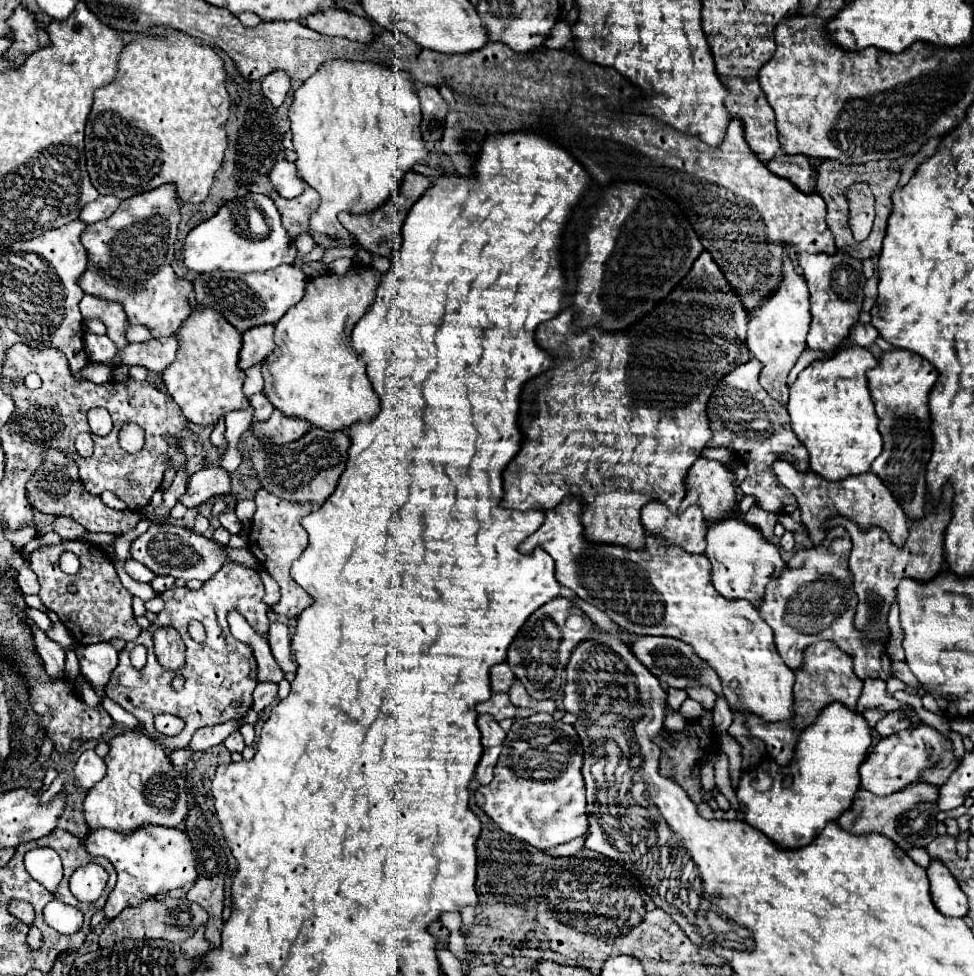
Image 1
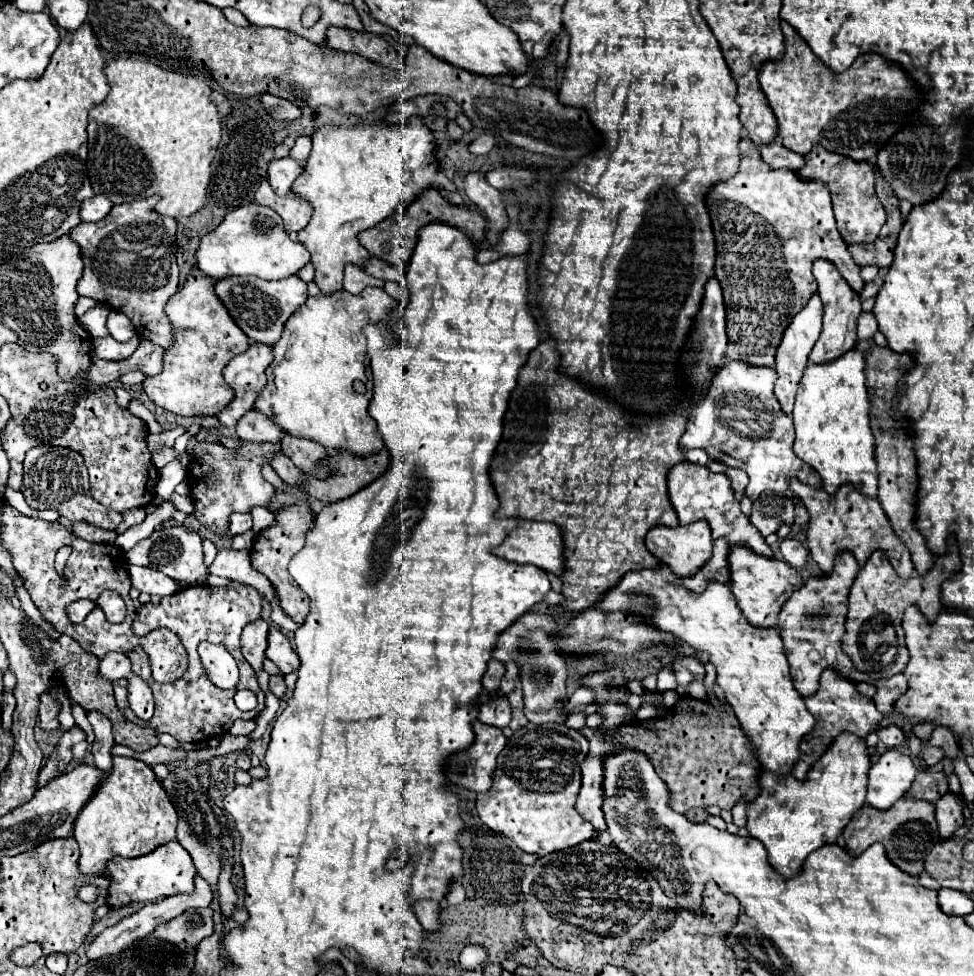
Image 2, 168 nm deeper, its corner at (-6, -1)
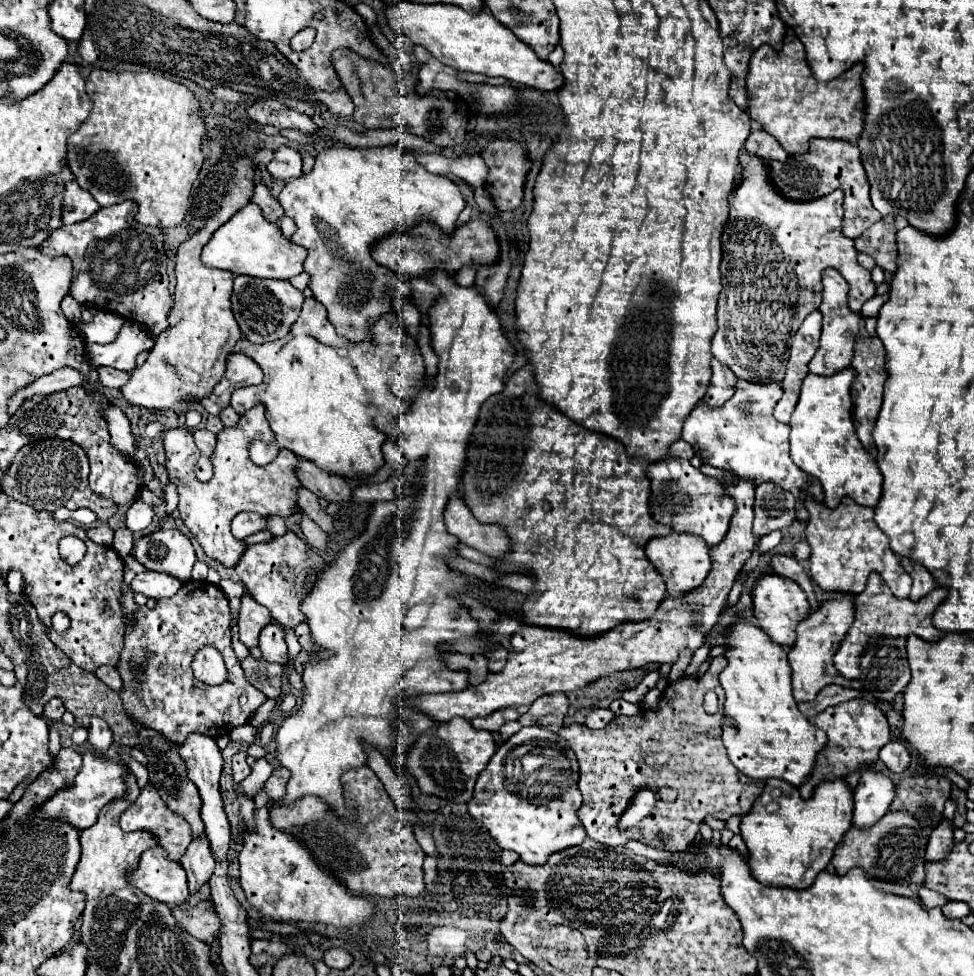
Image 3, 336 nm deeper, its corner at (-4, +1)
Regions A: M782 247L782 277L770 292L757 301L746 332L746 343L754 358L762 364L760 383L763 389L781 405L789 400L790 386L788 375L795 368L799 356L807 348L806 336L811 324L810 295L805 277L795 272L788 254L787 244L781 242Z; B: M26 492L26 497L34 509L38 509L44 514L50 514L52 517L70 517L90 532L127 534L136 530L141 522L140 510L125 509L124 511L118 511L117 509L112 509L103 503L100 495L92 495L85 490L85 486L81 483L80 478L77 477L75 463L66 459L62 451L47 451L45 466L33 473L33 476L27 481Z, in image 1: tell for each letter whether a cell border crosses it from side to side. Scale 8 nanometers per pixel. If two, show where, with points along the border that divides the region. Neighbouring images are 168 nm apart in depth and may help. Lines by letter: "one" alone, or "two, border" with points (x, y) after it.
A: one
B: one

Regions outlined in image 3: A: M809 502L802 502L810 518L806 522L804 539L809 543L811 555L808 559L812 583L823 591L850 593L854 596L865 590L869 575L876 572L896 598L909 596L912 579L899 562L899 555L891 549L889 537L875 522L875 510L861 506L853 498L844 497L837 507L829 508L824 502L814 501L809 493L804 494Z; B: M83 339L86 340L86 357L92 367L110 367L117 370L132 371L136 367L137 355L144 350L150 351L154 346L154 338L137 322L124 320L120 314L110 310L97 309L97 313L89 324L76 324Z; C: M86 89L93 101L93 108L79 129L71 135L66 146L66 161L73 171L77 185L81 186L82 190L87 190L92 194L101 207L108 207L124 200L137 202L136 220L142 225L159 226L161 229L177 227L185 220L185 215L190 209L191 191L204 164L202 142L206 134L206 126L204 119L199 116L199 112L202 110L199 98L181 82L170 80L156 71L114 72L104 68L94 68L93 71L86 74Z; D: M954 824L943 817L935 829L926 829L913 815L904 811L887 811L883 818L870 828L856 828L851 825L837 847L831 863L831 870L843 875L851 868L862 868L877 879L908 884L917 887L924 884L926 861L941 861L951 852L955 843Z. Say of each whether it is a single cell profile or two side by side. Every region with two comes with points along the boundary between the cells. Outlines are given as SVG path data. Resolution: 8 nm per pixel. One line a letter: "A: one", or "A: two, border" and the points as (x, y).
A: one
B: two, border (126, 320), (113, 341), (86, 343)
C: one
D: two, border (931, 830), (925, 846), (925, 861)

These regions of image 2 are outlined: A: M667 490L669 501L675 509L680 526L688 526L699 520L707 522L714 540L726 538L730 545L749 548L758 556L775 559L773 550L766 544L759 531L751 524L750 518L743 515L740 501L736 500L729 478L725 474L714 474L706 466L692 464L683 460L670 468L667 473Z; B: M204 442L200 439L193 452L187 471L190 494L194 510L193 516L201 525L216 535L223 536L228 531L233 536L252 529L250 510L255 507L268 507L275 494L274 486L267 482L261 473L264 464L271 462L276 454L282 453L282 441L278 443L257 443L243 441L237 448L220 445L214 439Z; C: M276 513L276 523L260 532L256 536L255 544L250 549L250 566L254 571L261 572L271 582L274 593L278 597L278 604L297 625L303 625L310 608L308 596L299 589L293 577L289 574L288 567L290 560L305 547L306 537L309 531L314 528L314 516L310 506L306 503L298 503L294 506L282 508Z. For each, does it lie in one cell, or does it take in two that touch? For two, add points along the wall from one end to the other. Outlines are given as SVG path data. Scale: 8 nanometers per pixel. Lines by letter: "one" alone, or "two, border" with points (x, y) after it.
A: one
B: two, border (249, 513), (234, 512), (229, 517), (228, 530)
C: one

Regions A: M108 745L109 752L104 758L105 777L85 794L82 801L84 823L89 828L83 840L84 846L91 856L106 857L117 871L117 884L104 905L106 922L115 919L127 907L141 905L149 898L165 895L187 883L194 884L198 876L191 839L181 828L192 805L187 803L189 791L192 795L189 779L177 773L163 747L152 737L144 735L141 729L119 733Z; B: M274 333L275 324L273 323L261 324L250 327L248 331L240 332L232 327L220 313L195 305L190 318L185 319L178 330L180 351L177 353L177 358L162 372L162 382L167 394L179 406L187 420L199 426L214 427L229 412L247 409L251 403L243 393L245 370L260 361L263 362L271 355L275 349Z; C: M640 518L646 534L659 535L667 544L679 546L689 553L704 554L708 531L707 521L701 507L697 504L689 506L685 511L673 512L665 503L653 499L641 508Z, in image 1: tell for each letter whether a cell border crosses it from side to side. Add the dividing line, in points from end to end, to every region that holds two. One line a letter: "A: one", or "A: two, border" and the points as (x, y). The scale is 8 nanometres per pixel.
A: two, border (180, 827), (142, 823), (129, 831), (117, 831), (103, 827), (89, 829)
B: two, border (242, 332), (238, 363), (244, 370)
C: one

